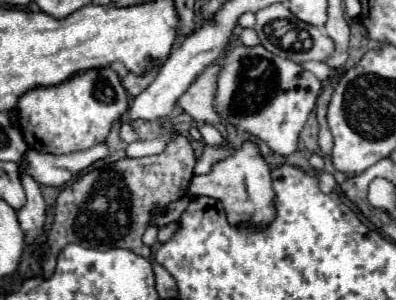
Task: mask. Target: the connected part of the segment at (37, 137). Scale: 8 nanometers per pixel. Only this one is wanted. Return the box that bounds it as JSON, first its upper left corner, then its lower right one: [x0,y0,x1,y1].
[18,68,128,154]

